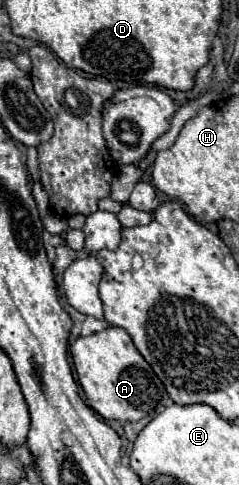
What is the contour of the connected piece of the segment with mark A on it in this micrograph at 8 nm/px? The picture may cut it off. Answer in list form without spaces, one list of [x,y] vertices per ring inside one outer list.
[[[107,327],[99,333],[79,337],[71,347],[71,357],[79,383],[85,391],[87,405],[95,409],[103,419],[139,421],[155,415],[165,405],[167,391],[161,379],[153,373],[149,363],[135,349],[129,333],[121,327]]]

